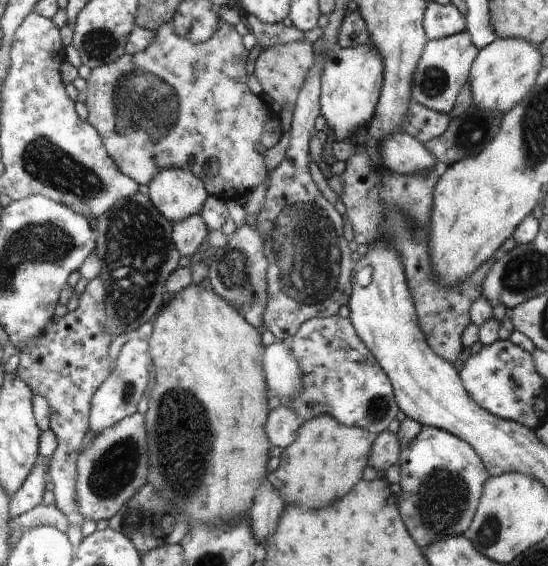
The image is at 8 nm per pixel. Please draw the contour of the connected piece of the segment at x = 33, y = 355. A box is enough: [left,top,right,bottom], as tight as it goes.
[18,277,112,549]

